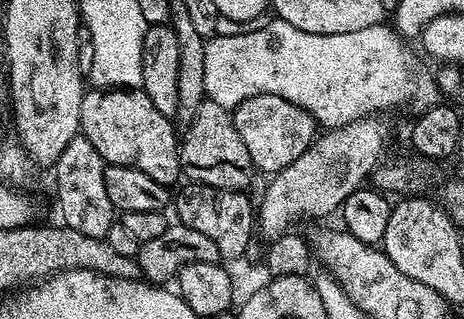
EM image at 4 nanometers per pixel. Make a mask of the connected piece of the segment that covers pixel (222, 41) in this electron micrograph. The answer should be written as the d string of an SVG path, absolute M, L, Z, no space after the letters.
M274 17L258 29L226 35L218 33L205 42L204 94L215 104L231 111L250 97L282 97L300 108L306 108L315 116L317 124L326 129L335 129L350 121L369 118L404 103L410 115L417 115L439 106L443 102L442 91L437 77L426 63L428 61L421 56L416 57L406 46L408 45L399 32L386 23L370 25L357 32L314 34L306 33L288 21Z

